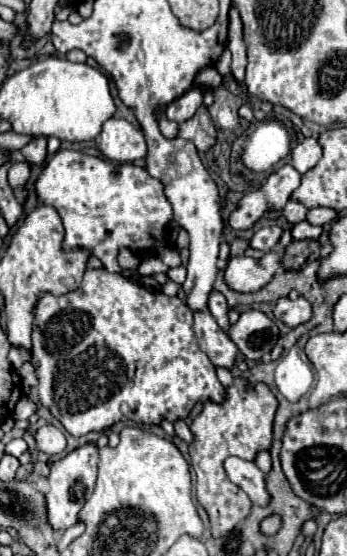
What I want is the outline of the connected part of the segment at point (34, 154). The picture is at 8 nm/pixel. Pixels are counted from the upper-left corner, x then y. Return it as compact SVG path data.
M37 136L37 138L31 138L31 144L21 148L21 154L25 156L25 160L29 164L43 164L45 158L47 158L45 146L47 146L47 140L43 136Z

